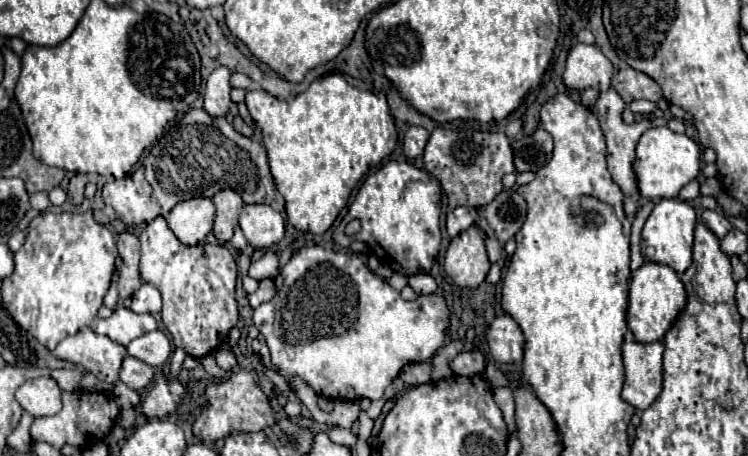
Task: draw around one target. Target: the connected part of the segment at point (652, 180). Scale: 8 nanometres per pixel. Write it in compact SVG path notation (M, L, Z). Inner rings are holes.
M650 127L642 133L636 147L634 169L638 175L638 189L644 199L670 199L700 173L700 147L688 135L678 135L668 127Z

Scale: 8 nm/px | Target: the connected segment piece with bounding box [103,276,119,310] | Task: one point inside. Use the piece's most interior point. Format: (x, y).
(111, 298)

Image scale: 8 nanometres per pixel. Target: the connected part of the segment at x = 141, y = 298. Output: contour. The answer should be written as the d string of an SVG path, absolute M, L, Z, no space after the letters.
M142 283L142 287L132 295L132 305L130 309L134 313L150 313L156 315L162 309L162 299L160 291L148 283Z

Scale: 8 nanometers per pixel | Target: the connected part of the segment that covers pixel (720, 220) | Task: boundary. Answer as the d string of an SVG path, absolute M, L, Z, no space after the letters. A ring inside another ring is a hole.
M704 211L704 213L702 213L702 221L704 221L720 239L722 239L726 233L732 231L730 221L728 221L724 215L716 213L716 211Z

